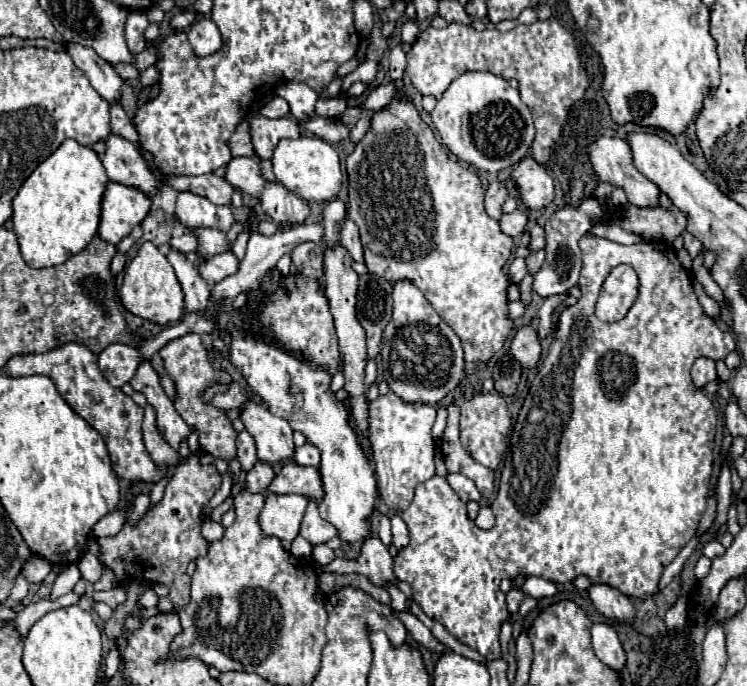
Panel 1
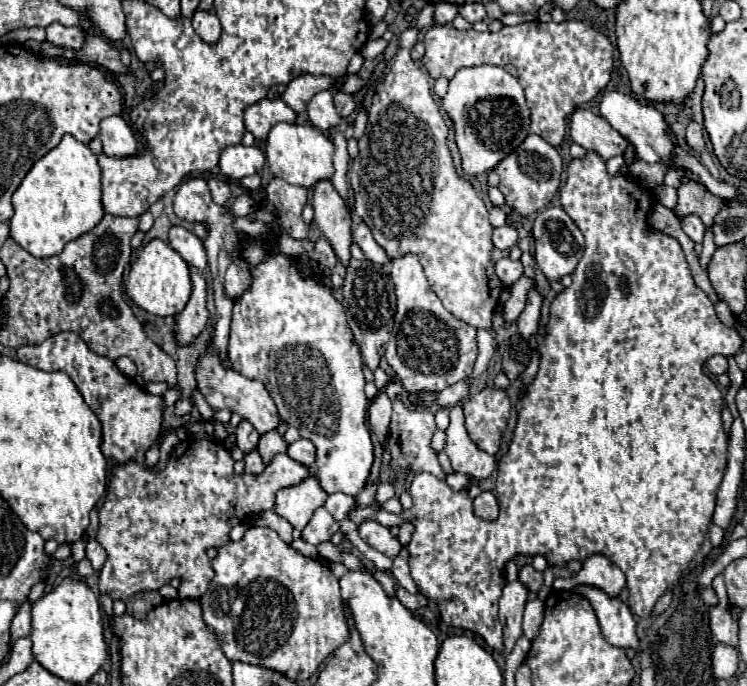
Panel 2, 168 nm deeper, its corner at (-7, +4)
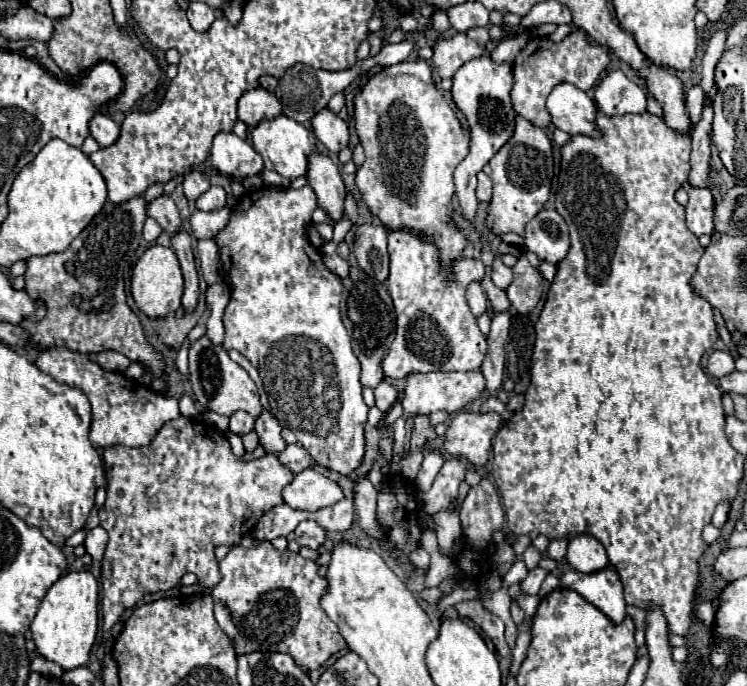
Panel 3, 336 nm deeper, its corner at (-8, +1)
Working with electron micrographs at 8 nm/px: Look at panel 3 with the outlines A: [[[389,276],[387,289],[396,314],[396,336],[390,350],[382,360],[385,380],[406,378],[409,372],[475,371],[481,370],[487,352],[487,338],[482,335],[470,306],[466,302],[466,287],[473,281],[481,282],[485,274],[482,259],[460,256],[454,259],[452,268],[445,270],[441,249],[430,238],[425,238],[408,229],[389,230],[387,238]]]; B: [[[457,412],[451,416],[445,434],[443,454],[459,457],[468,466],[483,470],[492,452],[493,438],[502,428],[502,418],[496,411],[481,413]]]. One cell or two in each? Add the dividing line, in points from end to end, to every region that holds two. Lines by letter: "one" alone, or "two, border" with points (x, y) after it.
A: one
B: one

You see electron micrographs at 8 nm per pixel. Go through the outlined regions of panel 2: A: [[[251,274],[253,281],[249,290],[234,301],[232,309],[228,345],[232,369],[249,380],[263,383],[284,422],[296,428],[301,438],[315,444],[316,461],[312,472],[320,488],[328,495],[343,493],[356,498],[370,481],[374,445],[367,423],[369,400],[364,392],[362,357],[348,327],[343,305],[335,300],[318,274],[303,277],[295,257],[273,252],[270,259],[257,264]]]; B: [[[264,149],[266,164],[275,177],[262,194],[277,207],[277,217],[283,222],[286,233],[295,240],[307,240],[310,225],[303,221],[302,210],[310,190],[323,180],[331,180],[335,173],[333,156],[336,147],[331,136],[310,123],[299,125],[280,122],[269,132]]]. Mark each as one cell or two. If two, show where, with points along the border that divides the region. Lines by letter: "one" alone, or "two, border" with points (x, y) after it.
A: one
B: two, border (275, 177), (282, 177), (290, 183), (305, 187), (309, 191)

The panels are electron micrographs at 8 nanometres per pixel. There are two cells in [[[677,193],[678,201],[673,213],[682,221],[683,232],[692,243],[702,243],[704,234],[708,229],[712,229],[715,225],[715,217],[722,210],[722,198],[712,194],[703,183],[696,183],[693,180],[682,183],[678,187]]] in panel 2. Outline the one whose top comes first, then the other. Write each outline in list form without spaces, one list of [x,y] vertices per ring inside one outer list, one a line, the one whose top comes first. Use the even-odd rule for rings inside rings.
[[[693,180],[682,183],[677,190],[678,201],[673,213],[681,221],[687,216],[697,216],[703,221],[705,229],[712,229],[715,217],[722,210],[722,198],[711,193],[703,183]]]
[[[691,215],[683,218],[682,229],[685,235],[692,241],[692,243],[702,243],[704,234],[706,233],[703,221],[697,216]]]

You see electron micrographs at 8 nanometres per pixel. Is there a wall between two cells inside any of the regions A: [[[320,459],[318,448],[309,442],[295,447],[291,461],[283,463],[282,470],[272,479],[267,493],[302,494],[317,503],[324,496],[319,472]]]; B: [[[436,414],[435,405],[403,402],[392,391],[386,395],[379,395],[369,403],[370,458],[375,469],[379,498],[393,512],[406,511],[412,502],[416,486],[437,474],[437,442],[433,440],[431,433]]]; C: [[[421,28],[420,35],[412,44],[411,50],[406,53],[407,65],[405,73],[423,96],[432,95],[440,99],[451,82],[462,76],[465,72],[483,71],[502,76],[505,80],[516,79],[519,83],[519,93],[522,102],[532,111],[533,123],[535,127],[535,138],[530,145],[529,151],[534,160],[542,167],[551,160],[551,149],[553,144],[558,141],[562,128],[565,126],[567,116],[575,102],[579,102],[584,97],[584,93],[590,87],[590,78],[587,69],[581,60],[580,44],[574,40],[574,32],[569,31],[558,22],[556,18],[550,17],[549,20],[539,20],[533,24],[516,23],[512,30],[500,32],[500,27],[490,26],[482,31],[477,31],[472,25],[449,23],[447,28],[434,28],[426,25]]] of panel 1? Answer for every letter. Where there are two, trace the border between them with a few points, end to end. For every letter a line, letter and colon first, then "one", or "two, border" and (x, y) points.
A: two, border (291, 461), (305, 465), (318, 468)
B: one
C: one

